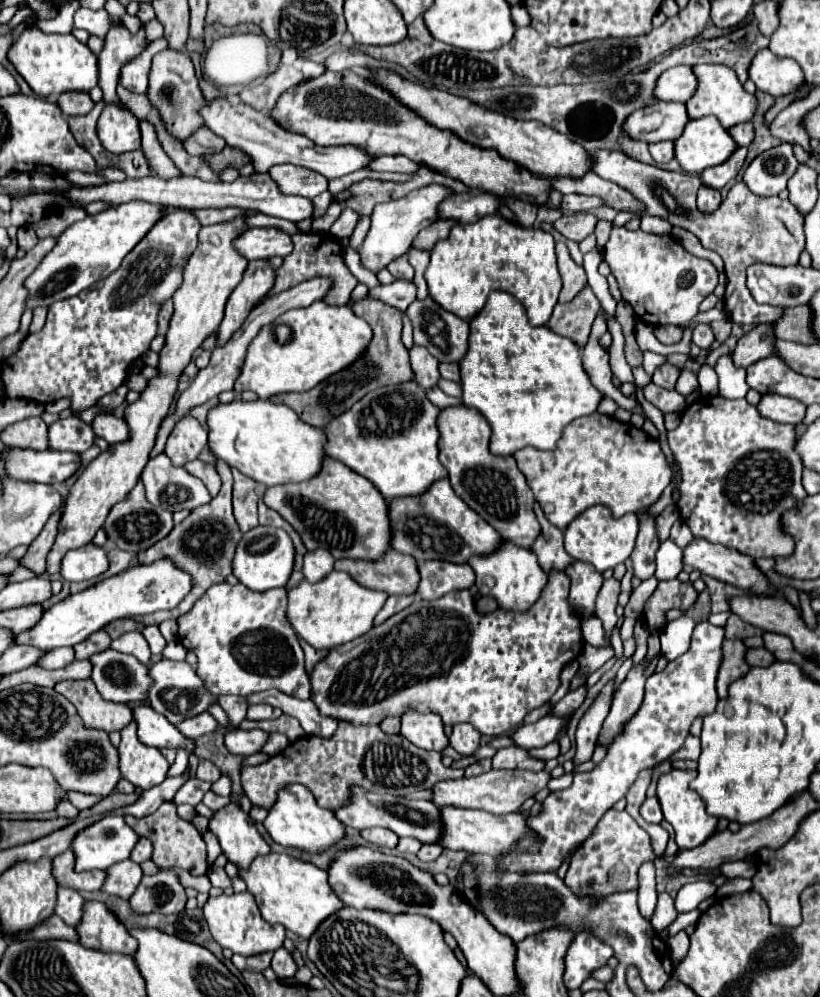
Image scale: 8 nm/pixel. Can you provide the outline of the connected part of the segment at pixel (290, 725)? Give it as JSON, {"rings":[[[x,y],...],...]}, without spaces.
{"rings":[[[282,714],[282,716],[276,718],[276,720],[264,720],[264,722],[260,722],[260,730],[280,732],[280,734],[284,734],[290,742],[296,742],[296,740],[304,738],[304,730],[302,730],[300,722],[298,722],[296,718],[286,716],[286,714]]]}

